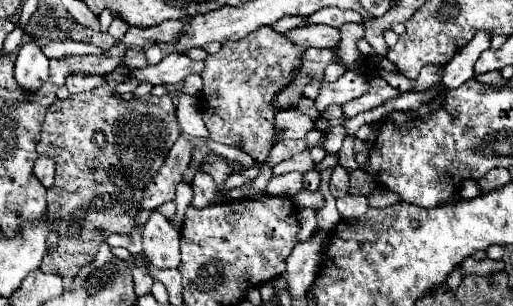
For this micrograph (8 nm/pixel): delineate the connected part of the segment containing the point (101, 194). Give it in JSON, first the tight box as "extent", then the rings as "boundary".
{"extent":[36,69,180,279],"boundary":[[[118,69],[110,73],[112,79],[108,85],[90,93],[70,95],[64,101],[56,99],[46,111],[36,151],[38,155],[52,157],[56,163],[56,183],[48,189],[46,201],[50,221],[58,219],[60,227],[58,243],[42,259],[42,273],[72,279],[82,265],[94,261],[98,247],[108,235],[130,235],[146,185],[154,179],[180,137],[176,109],[168,95],[146,95],[124,101],[112,93],[122,73],[126,71]]]}

